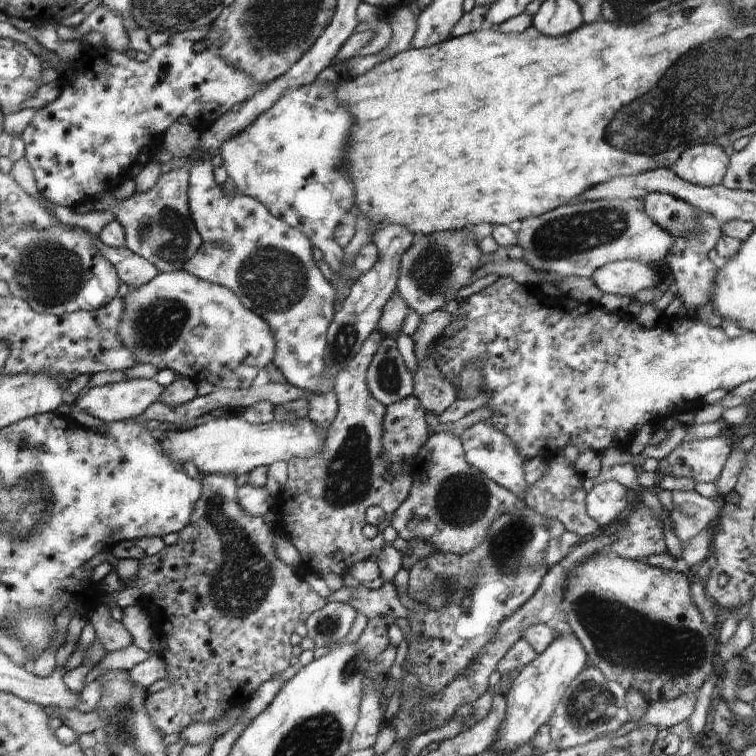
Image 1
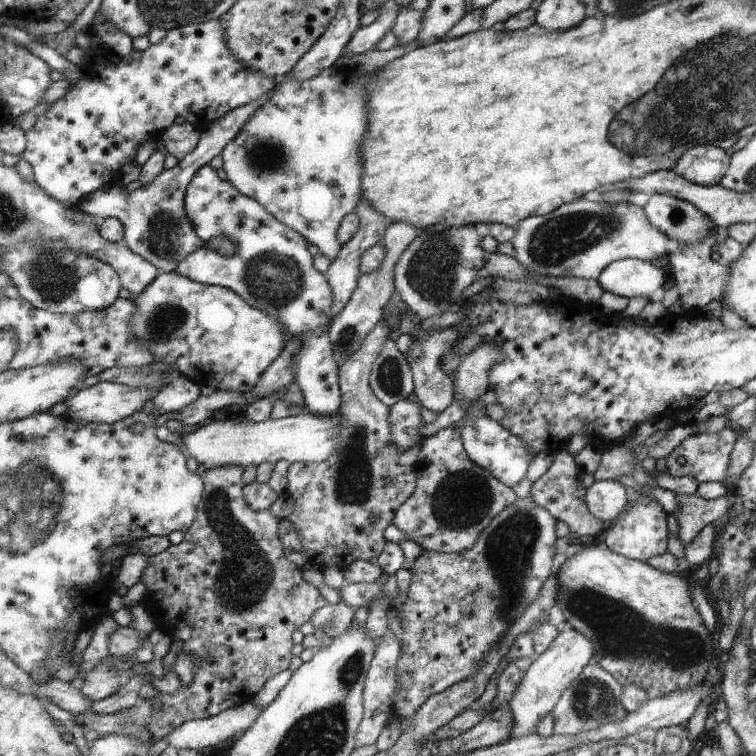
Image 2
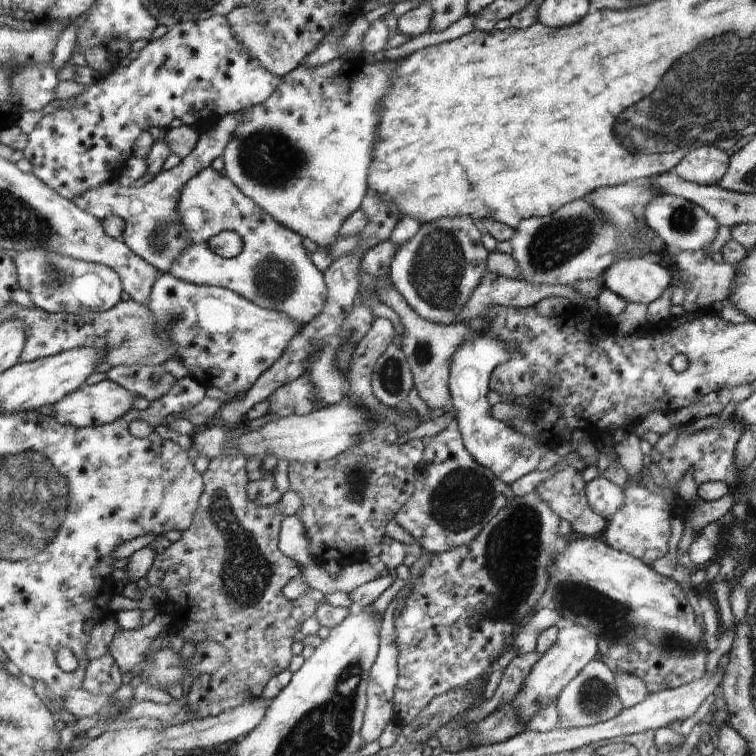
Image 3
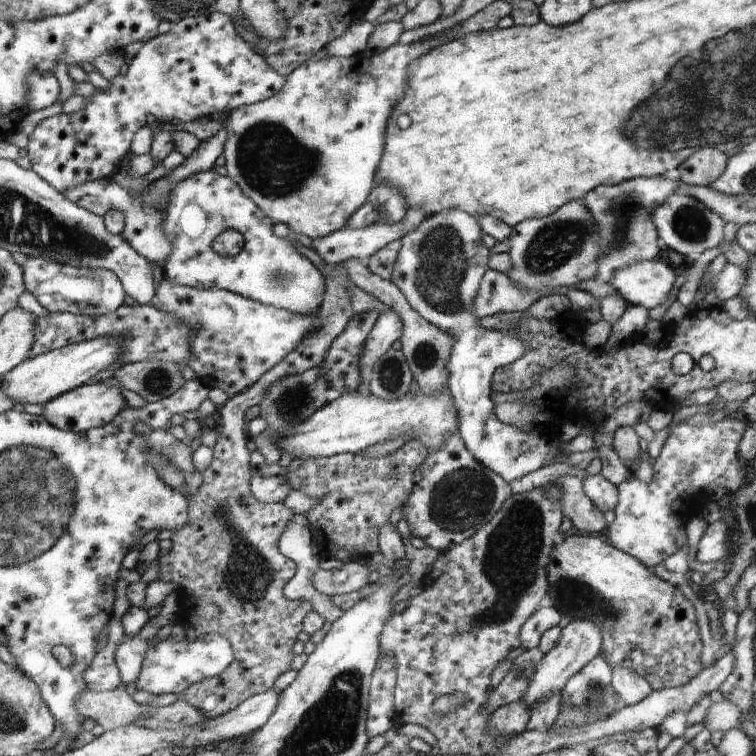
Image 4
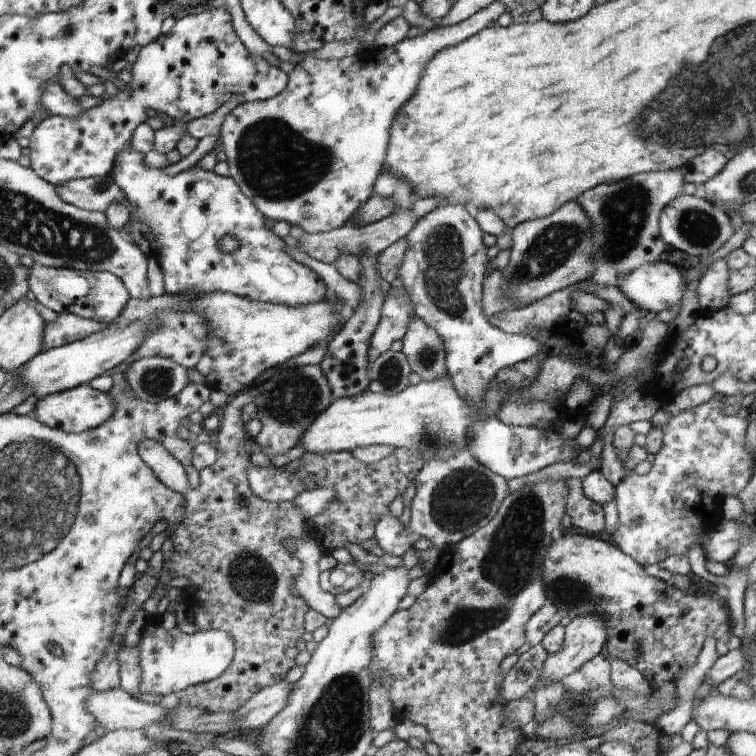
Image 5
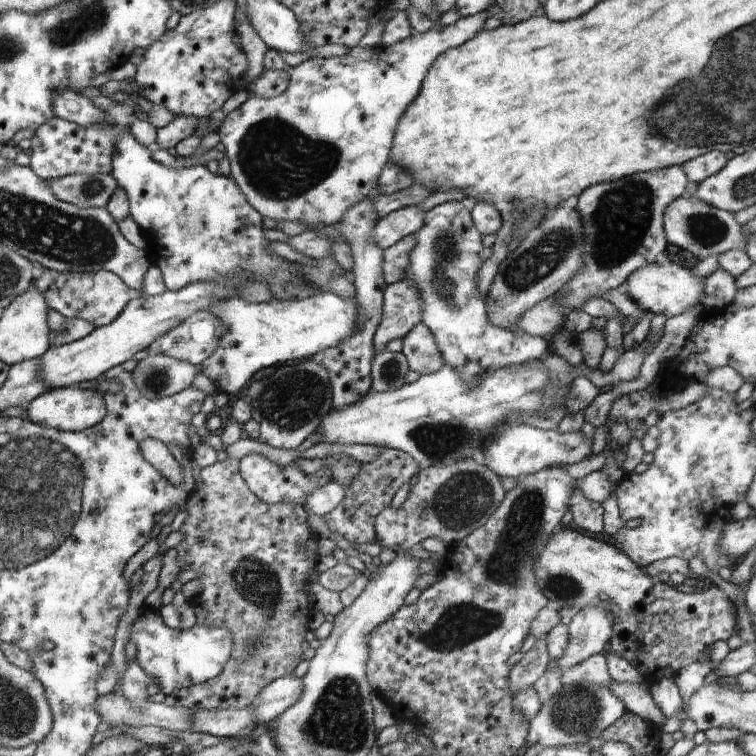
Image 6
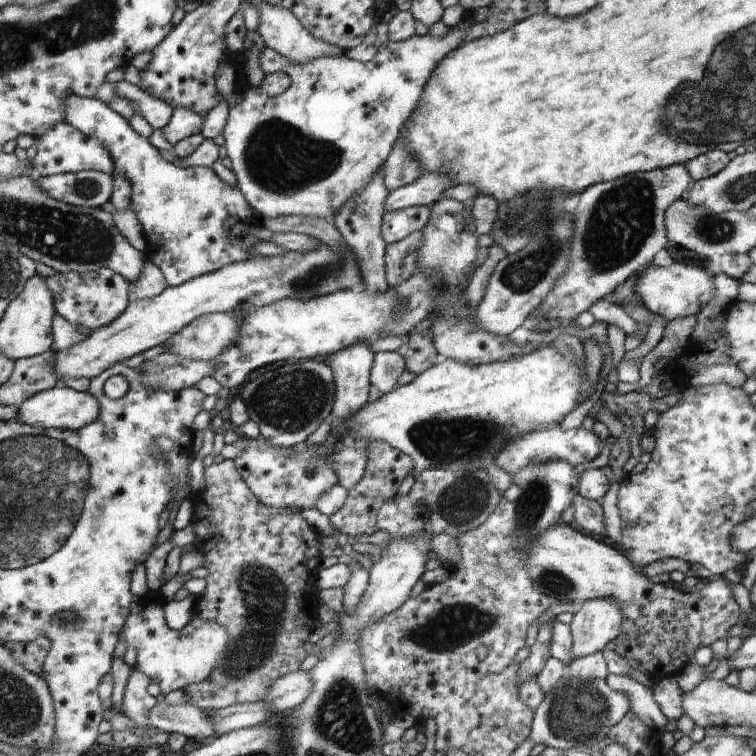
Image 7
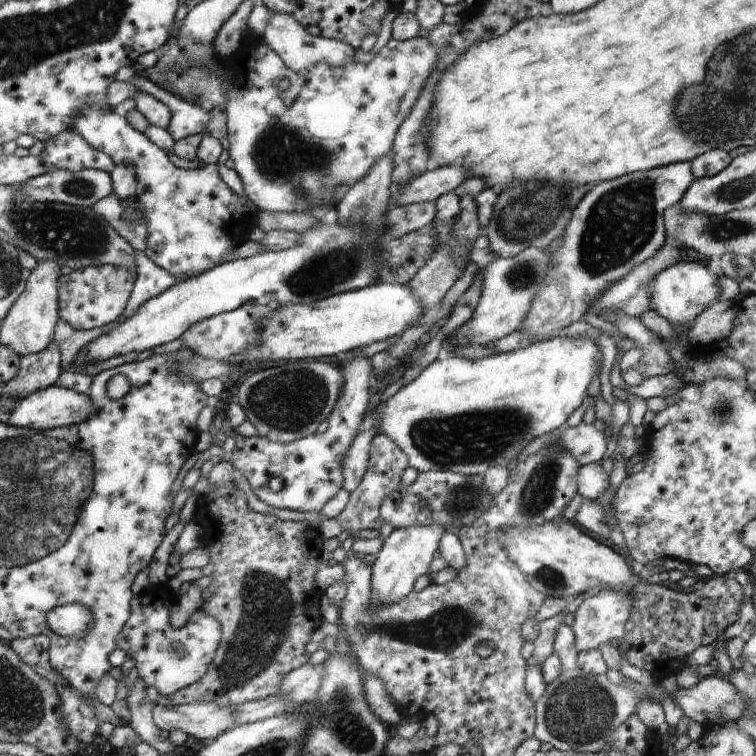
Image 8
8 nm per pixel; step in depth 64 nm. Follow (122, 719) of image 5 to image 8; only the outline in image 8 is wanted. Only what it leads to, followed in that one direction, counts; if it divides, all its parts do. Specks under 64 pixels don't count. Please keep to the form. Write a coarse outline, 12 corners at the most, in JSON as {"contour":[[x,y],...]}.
{"contour":[[156,703],[160,730],[216,740],[233,727],[234,706]]}

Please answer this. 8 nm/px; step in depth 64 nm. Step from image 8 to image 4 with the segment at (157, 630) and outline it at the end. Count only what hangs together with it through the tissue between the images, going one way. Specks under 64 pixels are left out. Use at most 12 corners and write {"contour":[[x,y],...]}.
{"contour":[[218,634],[151,641],[135,690],[174,692],[233,660]]}

